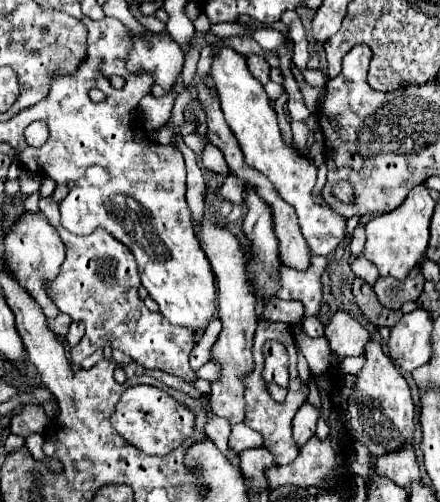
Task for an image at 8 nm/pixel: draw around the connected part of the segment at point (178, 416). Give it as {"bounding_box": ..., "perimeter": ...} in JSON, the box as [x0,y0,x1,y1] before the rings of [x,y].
{"bounding_box":[112,386,196,454],"perimeter":[[[132,386],[128,388],[112,414],[112,426],[116,432],[120,432],[130,444],[140,448],[146,454],[168,454],[176,450],[186,438],[194,434],[196,414],[172,398],[170,394],[162,392],[156,386]]]}

